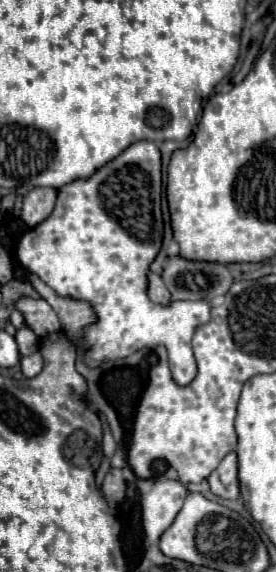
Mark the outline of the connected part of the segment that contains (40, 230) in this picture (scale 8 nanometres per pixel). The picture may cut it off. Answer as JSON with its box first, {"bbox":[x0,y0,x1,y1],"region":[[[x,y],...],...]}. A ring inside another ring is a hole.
{"bbox":[17,140,211,384],"region":[[[141,140],[123,150],[115,160],[101,166],[89,178],[77,178],[57,190],[57,210],[51,216],[27,230],[17,244],[17,260],[37,274],[59,296],[87,300],[93,304],[97,322],[85,328],[83,348],[89,366],[97,366],[107,358],[125,358],[141,348],[167,348],[169,366],[177,384],[189,384],[195,378],[195,358],[191,350],[193,334],[211,318],[207,300],[172,301],[166,306],[155,304],[147,296],[147,270],[155,260],[163,238],[161,216],[161,154],[159,148]]]}

